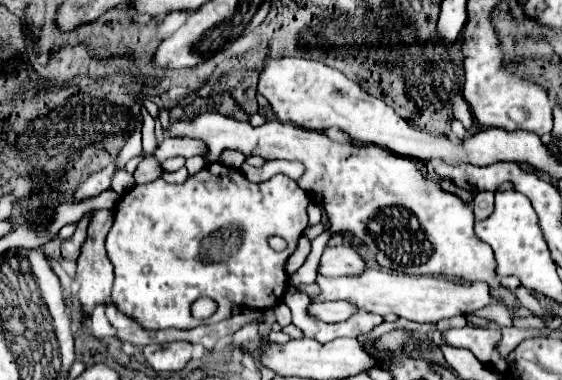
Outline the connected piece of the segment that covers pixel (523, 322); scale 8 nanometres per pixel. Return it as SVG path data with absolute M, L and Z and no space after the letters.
M512 317L512 325L518 329L544 329L546 323L540 317Z

